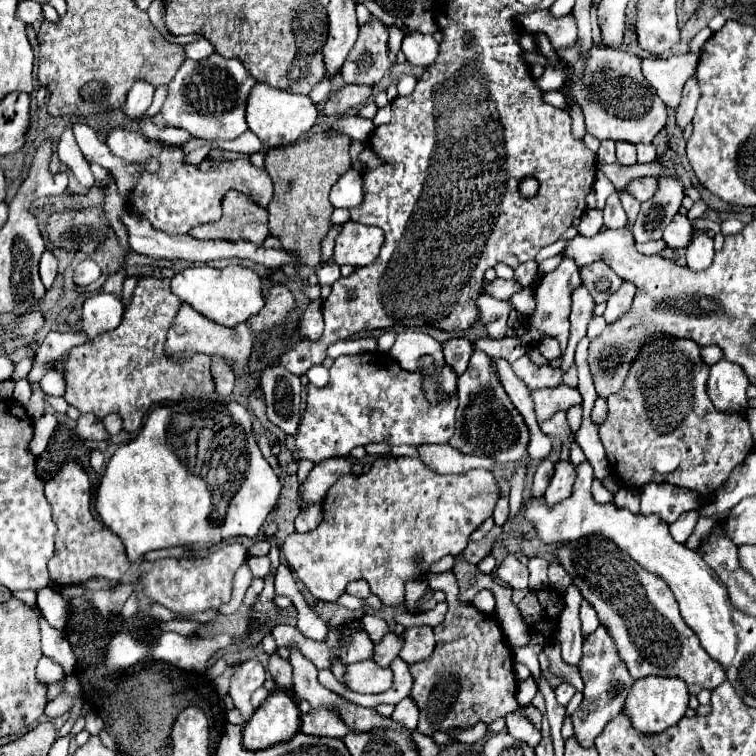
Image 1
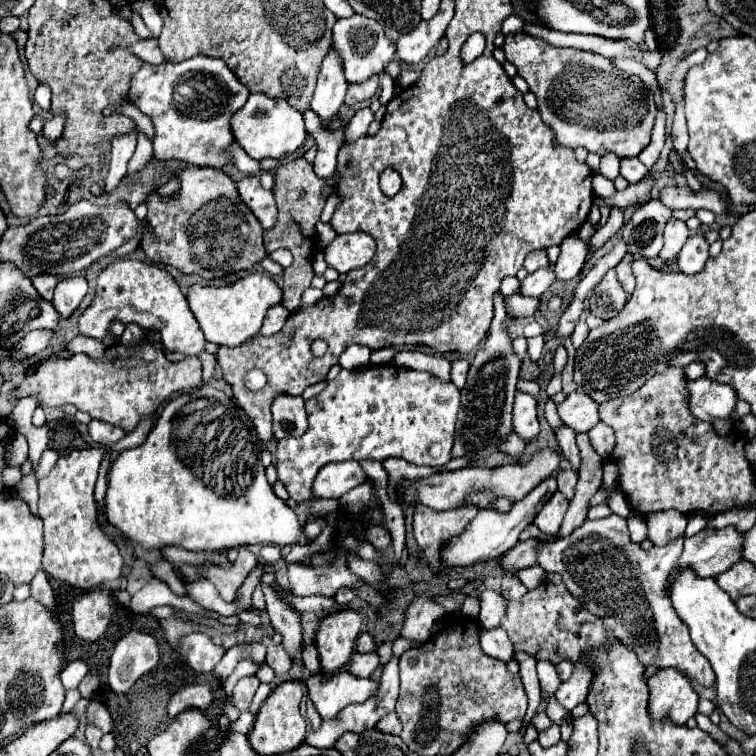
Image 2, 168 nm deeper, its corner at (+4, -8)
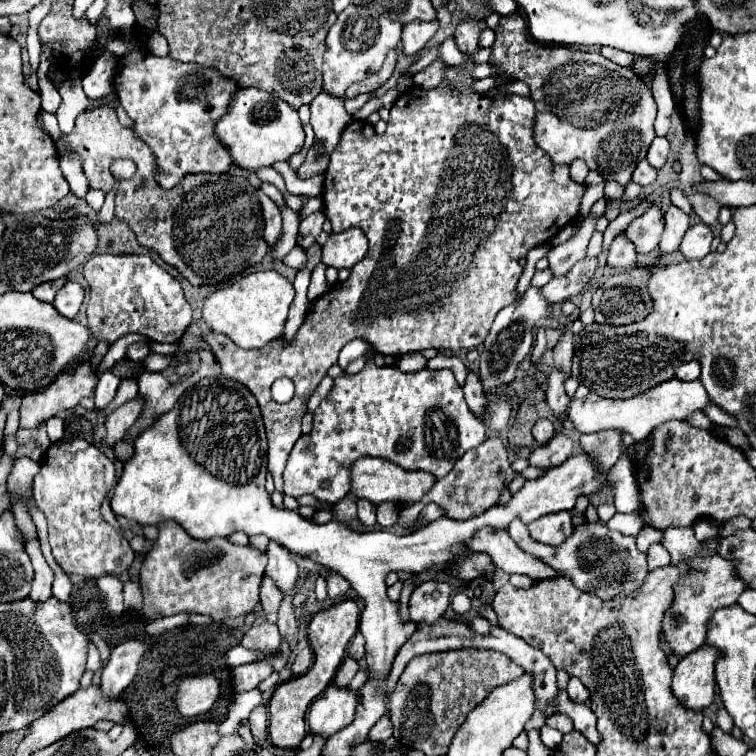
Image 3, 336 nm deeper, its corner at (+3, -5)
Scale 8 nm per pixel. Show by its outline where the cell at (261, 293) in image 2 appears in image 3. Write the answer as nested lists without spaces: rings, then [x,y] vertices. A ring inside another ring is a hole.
[[[276,271],[246,275],[240,283],[218,289],[204,301],[204,319],[212,331],[228,335],[244,349],[260,349],[284,335],[288,309],[294,301],[294,285]]]

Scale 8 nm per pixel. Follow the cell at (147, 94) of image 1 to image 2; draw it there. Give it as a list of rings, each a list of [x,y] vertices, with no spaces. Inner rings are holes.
[[[131,130],[127,134],[113,136],[113,140],[111,140],[111,162],[109,162],[109,172],[105,178],[107,192],[117,188],[121,178],[125,176],[127,162],[131,160],[135,146],[137,146],[137,136],[139,136],[139,130]]]

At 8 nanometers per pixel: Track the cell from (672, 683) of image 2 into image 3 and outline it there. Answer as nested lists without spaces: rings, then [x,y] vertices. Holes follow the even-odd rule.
[[[704,645],[698,651],[680,659],[672,677],[672,691],[690,709],[706,709],[714,701],[716,673],[714,665],[720,659],[720,651],[712,645]]]

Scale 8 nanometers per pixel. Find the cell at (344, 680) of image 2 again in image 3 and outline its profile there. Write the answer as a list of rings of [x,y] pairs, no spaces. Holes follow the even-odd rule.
[[[328,685],[308,711],[310,735],[330,737],[352,723],[356,713],[356,693]]]

